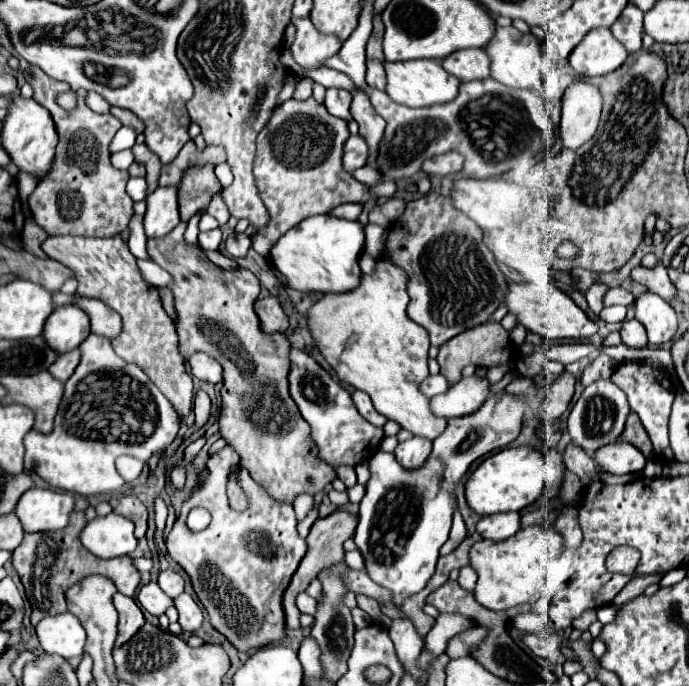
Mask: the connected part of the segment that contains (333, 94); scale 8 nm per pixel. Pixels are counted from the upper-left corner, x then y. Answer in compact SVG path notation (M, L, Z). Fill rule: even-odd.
M327 89L327 95L325 95L325 107L331 115L339 117L339 119L345 119L345 121L351 121L351 113L349 113L349 105L351 105L351 93L345 91L345 89Z

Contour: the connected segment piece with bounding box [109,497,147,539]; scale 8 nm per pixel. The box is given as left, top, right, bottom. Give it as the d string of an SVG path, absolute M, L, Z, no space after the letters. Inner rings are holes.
M119 497L119 499L109 499L109 505L117 515L123 515L135 523L135 535L141 539L147 531L147 509L137 497Z

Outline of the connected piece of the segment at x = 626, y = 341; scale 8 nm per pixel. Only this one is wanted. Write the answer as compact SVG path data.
M637 319L623 321L621 341L623 341L623 345L627 345L627 347L631 347L631 349L645 349L645 347L647 347L645 327L643 327Z

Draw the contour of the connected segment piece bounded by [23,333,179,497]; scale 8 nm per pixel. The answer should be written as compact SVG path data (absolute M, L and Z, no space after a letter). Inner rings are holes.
M91 333L79 349L81 361L75 373L65 381L65 395L53 431L43 435L31 429L23 443L27 473L37 473L55 489L89 497L119 491L123 477L115 469L115 459L119 455L153 455L163 451L177 437L179 419L169 399L163 397L151 379L137 365L125 363L115 355L109 339ZM113 427L123 429L121 433L125 437L113 439Z

